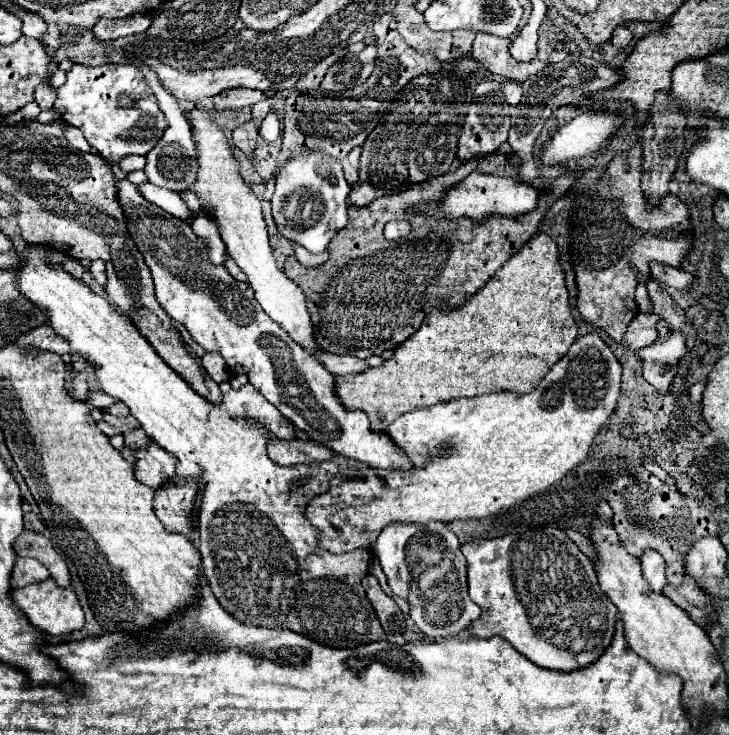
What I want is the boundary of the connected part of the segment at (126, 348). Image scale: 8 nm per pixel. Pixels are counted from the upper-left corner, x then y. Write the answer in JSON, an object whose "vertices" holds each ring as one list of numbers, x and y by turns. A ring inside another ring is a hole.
{"vertices":[[30,245,26,251,22,251,22,265,16,269,22,295,48,311,50,327,70,343,70,353,86,357,96,367,100,389,124,401,130,413,140,421,140,427,146,431,146,435,160,447,176,455,176,473,180,477,194,477,196,483,200,483,202,479,198,475,200,471,204,471,206,489,198,515,200,555,204,577,208,579,208,585,220,605,242,623,262,627,288,627,290,631,296,631,330,647,356,647,380,639,384,641,386,635,360,583,368,575,368,563,372,557,370,551,356,549,344,555,334,555,318,549,318,531,304,517,304,509,310,499,328,489,330,477,340,473,342,469,354,469,356,465,360,465,360,461,336,455,336,459,312,465,276,465,266,455,268,435,276,435,278,439,294,439,296,435,294,427,274,405,264,399,258,389,246,383,240,389,228,391,220,405,208,403,194,389,190,389,178,373,168,369,168,365,156,355,152,345,132,325,132,321,116,313,114,305,110,305,106,297,96,295,86,283,68,275,62,267,50,269,50,265,46,265,44,261,44,255,46,247,42,245],[294,479,310,479,310,483,292,487,290,481]]}

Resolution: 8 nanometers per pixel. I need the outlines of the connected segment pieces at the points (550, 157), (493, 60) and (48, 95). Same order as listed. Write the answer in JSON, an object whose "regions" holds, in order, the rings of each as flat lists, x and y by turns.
{"regions":[[[582,113,546,143,544,163,556,165,568,159,590,155,602,149,620,129,620,117,614,113]],[[478,33,472,47,472,57,490,73,514,79,518,83,524,83,530,75,546,67,544,61,534,57,528,63,516,61,508,51,508,39,498,39,490,33]],[[44,83,44,85,38,85,36,87,36,93,34,93,34,101,38,103,38,107,42,109,42,111,48,111,48,109,52,109,52,105,54,105,54,101,56,101,56,93,52,93,52,87,48,85,48,83]]]}

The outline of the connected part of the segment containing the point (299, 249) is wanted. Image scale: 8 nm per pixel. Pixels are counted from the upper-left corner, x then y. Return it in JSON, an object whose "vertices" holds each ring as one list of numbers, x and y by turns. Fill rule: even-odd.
{"vertices":[[292,243,292,245,294,245,294,251,296,251,296,259,298,259,304,267,316,267,316,265,322,265,322,263,328,259,328,251,314,255,314,253,306,251,300,243]]}

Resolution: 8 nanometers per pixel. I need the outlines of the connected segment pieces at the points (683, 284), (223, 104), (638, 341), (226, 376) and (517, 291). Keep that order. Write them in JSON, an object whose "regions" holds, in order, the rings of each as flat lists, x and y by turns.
{"regions":[[[652,261,650,263,650,273,656,281,660,281,662,285,670,285,674,289,680,289,680,291,688,291,690,285,692,285,692,273,684,273,680,269,674,269,674,267,666,267,664,263,658,263,658,261]],[[228,89,212,99,214,109,224,111,224,109,240,109,240,107,250,107,262,99,268,99,262,91,252,91,252,89]],[[638,313,632,323,628,325,624,337,622,337,622,345,628,349,640,349,646,347,650,343,656,341,658,331,656,331,656,323,660,317,656,315,646,315,646,313]],[[206,351,202,355,202,365,204,365,208,375,218,384,229,380,231,377,231,371,226,363,224,363,222,355,216,353,216,351,212,351,212,353]],[[540,233,536,237,532,237,530,241,526,241,518,253,514,253,510,257,510,261,506,261,496,273,492,279,488,279,488,283,478,289,474,293,474,297,468,297,464,305,460,307,454,307,454,309,446,309,446,305,442,303,436,303,432,307,432,313,428,313,428,317,422,321,420,329,404,343,400,343,396,349,394,349,394,355,384,361,380,367,376,369,368,369,364,373,356,373,356,375,338,375,334,379,334,389,336,389,336,397,338,401,344,405,344,409,348,411,364,411,368,417,370,417,370,429,372,431,382,431,388,423,392,423,396,417,408,413,408,411,414,411,414,409,422,409,422,407,432,407,432,405,438,405,438,403,446,403,446,401,452,401,452,399,462,399,462,397,478,397,478,395,486,395,486,393,500,393,500,391,512,391,516,395,524,395,524,393,530,393,536,389,536,385,542,381,542,377,550,371,550,367,560,361,566,351,570,349,570,345,576,341,576,335,578,335,578,327,574,323,574,317,570,313,570,307,568,307,568,291,566,291,566,285,564,285,564,271,560,269,558,265,558,247,554,245,554,241]]]}

